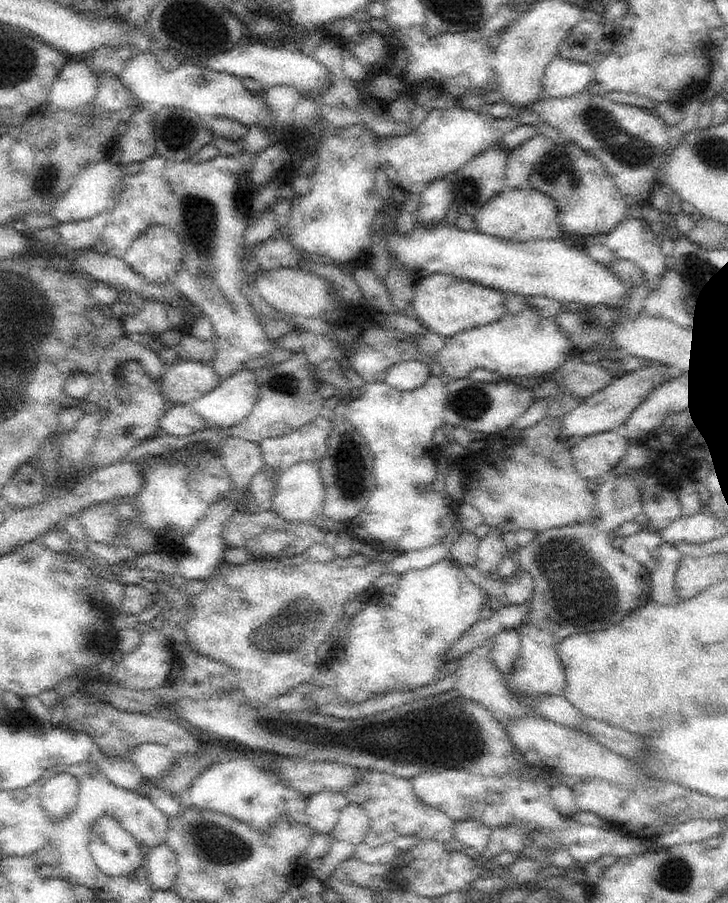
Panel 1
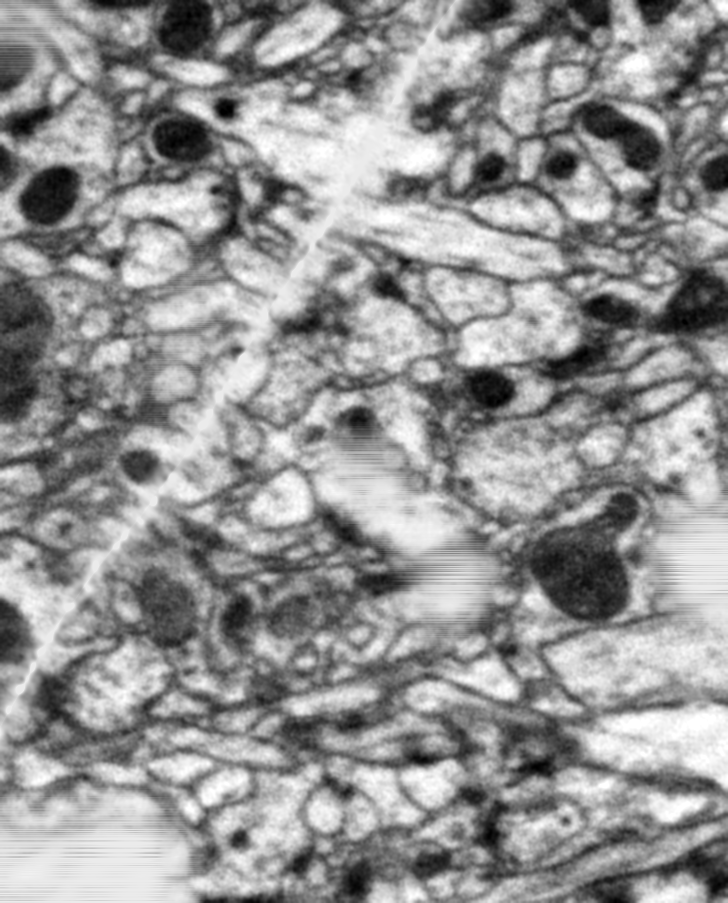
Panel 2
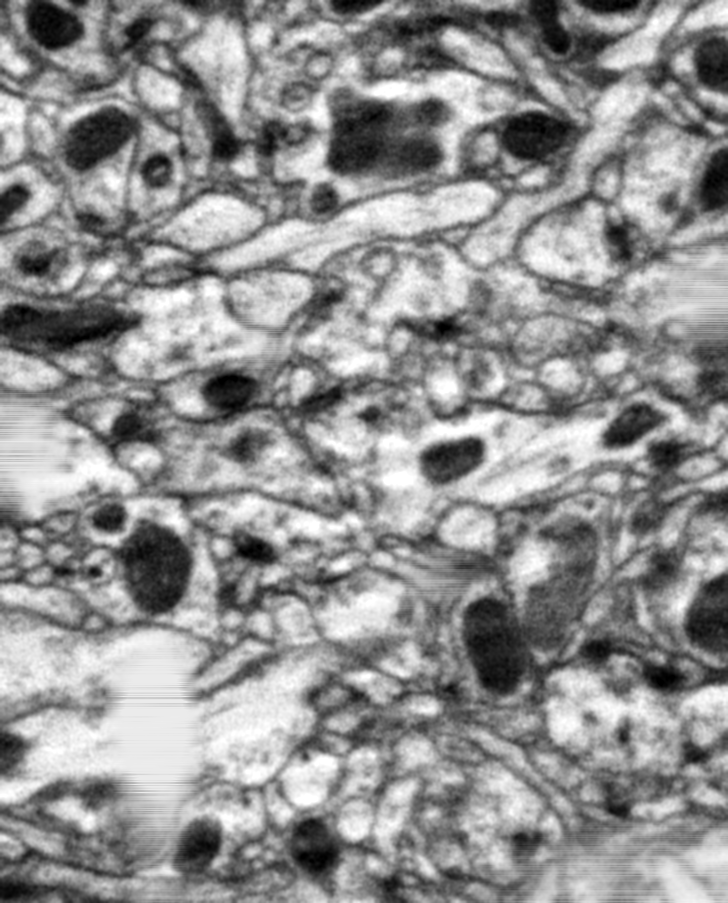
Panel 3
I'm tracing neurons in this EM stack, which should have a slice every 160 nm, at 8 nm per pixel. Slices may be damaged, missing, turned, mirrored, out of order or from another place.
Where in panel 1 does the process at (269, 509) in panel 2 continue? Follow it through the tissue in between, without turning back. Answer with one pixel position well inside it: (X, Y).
(300, 498)

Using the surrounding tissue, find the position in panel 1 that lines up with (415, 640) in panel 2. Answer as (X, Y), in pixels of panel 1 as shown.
(422, 638)

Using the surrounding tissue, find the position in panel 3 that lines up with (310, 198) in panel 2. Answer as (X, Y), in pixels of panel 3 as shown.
(415, 185)

